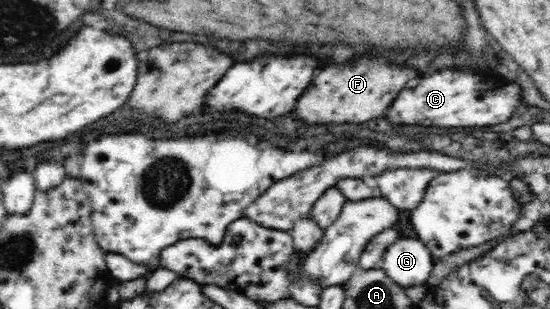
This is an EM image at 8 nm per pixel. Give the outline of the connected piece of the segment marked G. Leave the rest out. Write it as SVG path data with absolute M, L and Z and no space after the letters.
M400 237L386 252L381 270L399 286L427 285L434 267L431 252L421 240Z

